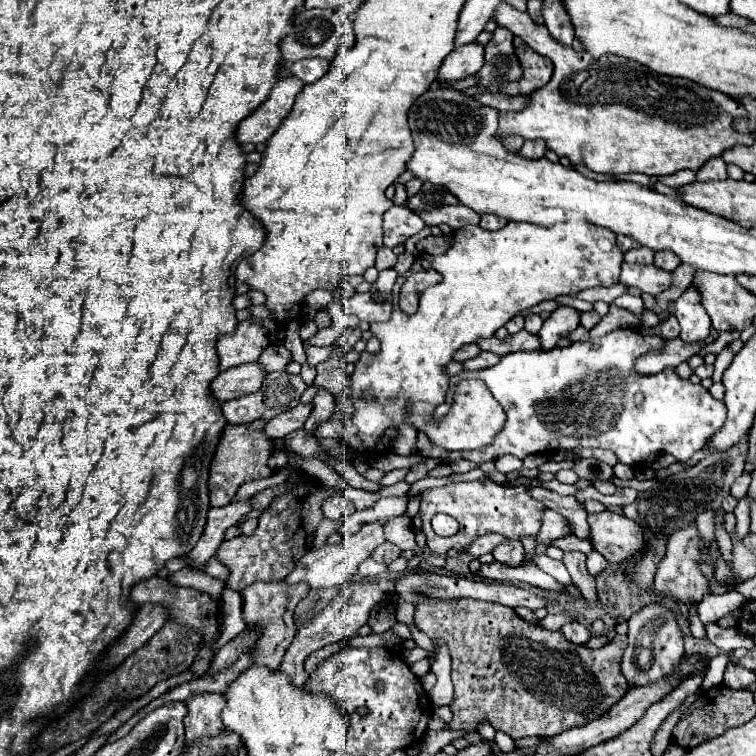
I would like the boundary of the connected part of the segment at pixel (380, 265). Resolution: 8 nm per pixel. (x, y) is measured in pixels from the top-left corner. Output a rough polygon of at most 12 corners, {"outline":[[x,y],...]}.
{"outline":[[391,248],[377,252],[377,270],[393,268],[397,256]]}

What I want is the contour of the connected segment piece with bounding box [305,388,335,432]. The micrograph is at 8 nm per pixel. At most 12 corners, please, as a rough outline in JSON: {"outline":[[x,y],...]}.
{"outline":[[317,388],[311,416],[305,430],[313,432],[327,422],[335,410],[333,396],[325,388]]}

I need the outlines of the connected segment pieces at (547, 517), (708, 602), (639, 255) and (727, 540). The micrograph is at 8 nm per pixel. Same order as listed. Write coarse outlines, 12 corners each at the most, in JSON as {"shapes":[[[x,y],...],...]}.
{"shapes":[[[545,508],[537,534],[539,544],[563,538],[567,528],[561,514]],[[737,590],[707,594],[697,604],[703,624],[719,622],[745,604]],[[633,248],[625,254],[627,262],[653,264],[651,248]],[[717,526],[715,539],[723,559],[733,559],[733,544],[723,526]]]}

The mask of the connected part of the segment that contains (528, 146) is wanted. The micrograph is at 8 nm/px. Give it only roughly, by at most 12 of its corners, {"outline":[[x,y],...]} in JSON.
{"outline":[[527,140],[521,148],[525,158],[543,158],[543,140]]}

